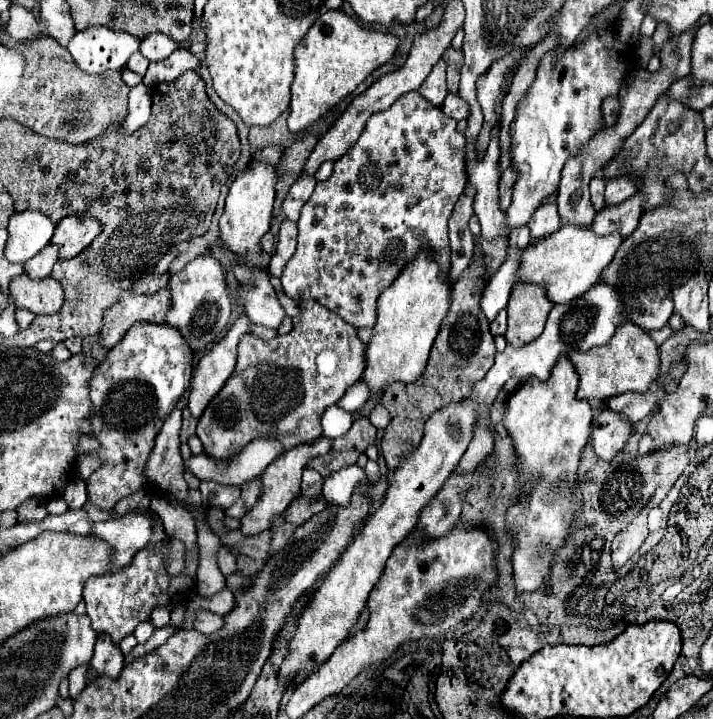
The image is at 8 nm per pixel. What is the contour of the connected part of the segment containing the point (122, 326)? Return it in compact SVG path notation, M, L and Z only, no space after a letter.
M170 286L154 294L130 294L104 312L102 340L112 348L136 322L162 324L170 312Z

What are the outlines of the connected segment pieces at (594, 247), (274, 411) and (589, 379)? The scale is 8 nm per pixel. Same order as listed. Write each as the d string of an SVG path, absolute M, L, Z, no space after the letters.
M564 224L554 234L532 242L526 248L526 252L522 254L522 268L516 282L542 284L550 296L550 302L568 304L570 300L582 296L588 288L598 284L602 272L610 266L622 242L624 236L620 232L598 236L590 226Z
M310 300L306 304L300 304L300 310L302 316L294 320L294 330L286 336L276 336L266 342L258 336L246 334L240 340L236 370L218 392L218 396L210 400L196 428L196 436L202 440L204 452L210 458L214 456L214 460L228 460L258 436L278 438L286 450L304 442L318 440L322 436L320 420L324 410L336 404L344 396L344 392L362 376L366 348L356 330L350 328L350 324L346 324L344 320L338 320L334 312L326 312L326 308Z
M632 322L618 326L618 332L614 332L610 344L602 348L592 348L590 352L586 352L586 356L578 356L578 352L572 352L570 360L580 378L576 392L578 400L594 398L600 402L608 402L610 398L630 390L646 392L660 372L660 358L656 344L650 340L648 332L642 332L642 328L638 328Z

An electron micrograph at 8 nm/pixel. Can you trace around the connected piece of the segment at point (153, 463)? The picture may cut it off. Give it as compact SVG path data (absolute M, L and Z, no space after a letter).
M174 408L166 418L160 434L156 436L156 446L144 468L144 480L148 484L160 486L160 490L172 492L180 502L184 502L188 496L188 486L184 480L184 466L178 448L180 424L182 424L182 412Z

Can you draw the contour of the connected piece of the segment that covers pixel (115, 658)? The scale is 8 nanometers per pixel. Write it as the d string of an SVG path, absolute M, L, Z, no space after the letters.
M100 634L88 670L96 672L98 676L108 676L112 680L118 680L122 668L124 668L124 656L120 648L116 644L110 644L110 636Z

